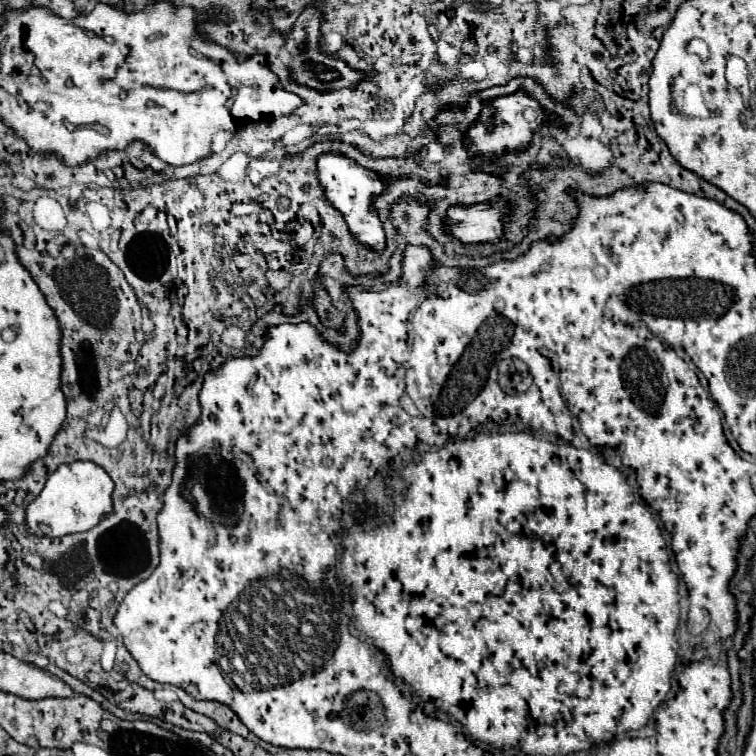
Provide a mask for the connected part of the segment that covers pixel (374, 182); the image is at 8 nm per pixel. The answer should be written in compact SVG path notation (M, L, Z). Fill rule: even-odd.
M321 155L317 161L319 169L319 181L325 189L325 197L331 201L335 209L339 209L345 215L345 221L349 223L349 229L359 237L361 243L367 243L375 247L377 251L383 251L385 239L383 239L383 227L377 219L377 213L371 205L373 195L379 195L385 187L385 181L381 181L375 173L359 167L357 163L341 157L341 155Z

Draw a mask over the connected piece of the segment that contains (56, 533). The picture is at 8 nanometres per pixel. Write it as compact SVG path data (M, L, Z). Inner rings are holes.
M75 461L75 463L65 463L59 465L57 471L47 479L43 491L25 507L25 525L27 531L37 535L37 537L63 537L69 533L79 533L79 531L89 531L89 527L95 527L101 519L101 515L111 511L111 495L113 495L113 481L101 467L89 461Z

